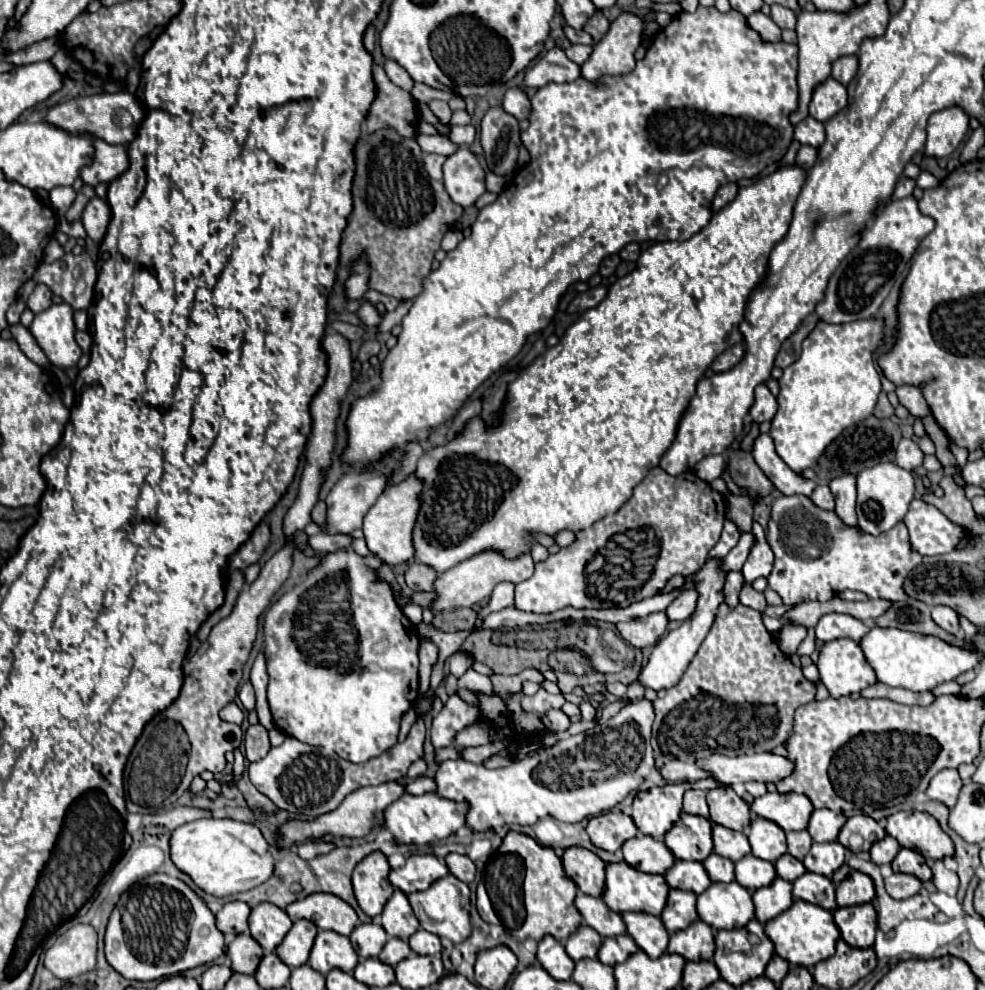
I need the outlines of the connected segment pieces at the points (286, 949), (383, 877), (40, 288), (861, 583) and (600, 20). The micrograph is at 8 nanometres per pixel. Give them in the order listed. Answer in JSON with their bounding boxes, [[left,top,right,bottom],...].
[[276,920,316,968],[352,852,394,916],[28,284,52,314],[766,496,922,606],[584,12,610,42]]

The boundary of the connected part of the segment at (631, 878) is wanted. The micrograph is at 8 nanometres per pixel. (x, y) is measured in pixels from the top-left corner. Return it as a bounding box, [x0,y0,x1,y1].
[602,862,670,916]

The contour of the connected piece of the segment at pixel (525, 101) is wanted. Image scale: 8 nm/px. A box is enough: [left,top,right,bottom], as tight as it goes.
[504,88,530,120]

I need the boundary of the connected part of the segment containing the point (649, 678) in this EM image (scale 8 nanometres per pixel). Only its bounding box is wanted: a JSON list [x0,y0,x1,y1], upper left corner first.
[640,558,726,690]

